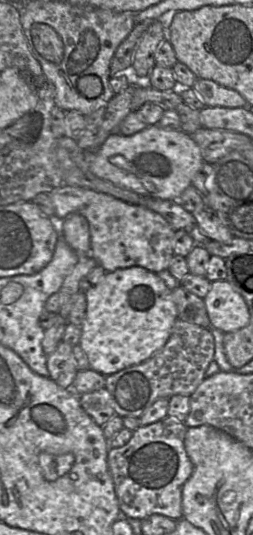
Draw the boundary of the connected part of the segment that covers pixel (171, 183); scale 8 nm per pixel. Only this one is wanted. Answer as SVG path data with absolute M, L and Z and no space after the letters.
M147 126L133 136L112 135L96 150L85 151L91 172L118 187L141 196L162 200L177 200L204 164L199 146L182 130Z

